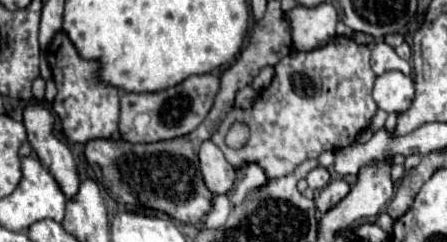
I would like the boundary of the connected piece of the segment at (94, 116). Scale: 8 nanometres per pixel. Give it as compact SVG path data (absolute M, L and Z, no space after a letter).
M59 31L53 37L47 49L47 61L53 73L53 81L57 85L53 113L61 121L63 135L73 143L87 143L91 139L111 137L117 131L117 123L119 123L119 91L99 81L97 77L99 63L81 59L77 49L63 31Z

